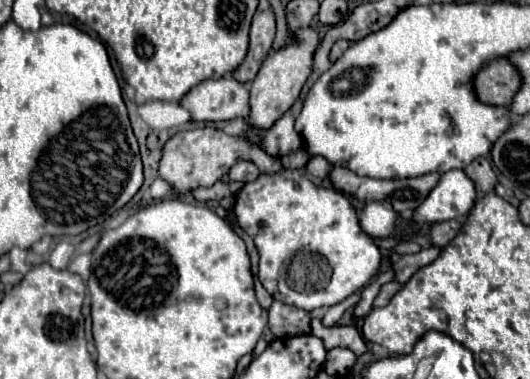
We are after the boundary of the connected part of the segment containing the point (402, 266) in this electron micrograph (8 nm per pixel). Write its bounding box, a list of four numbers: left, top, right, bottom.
[390,246,440,284]

